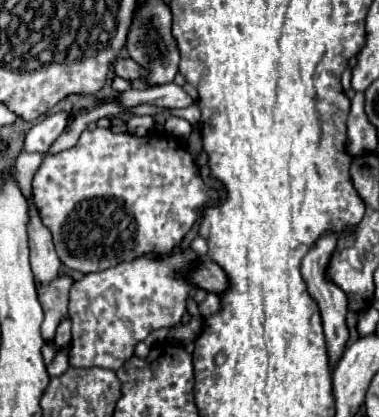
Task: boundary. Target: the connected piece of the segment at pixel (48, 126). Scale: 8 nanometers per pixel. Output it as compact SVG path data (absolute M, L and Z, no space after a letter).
M60 111L60 113L56 113L56 115L46 117L44 121L36 123L36 125L26 133L26 137L24 137L24 151L30 151L30 153L34 153L34 151L40 151L40 153L48 151L48 147L50 147L50 145L60 137L60 133L64 131L64 127L66 127L66 123L68 123L68 117L70 117L70 113Z

